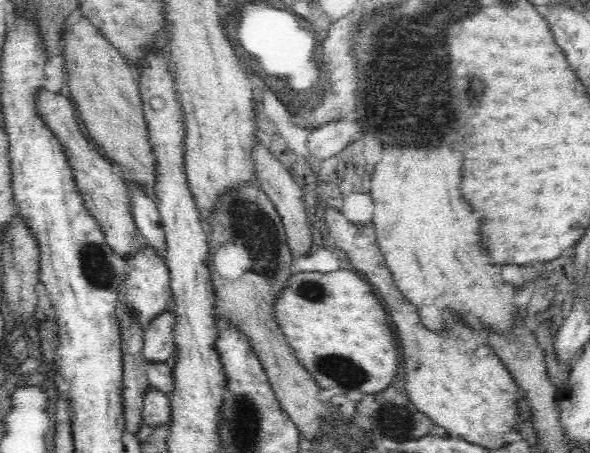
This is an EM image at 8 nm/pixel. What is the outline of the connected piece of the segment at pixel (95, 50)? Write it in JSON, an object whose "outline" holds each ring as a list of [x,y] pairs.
{"outline":[[[84,16],[69,24],[62,32],[62,38],[68,89],[87,134],[105,150],[106,158],[112,164],[123,164],[129,170],[128,180],[138,182],[153,197],[155,157],[137,90],[137,69]]]}

